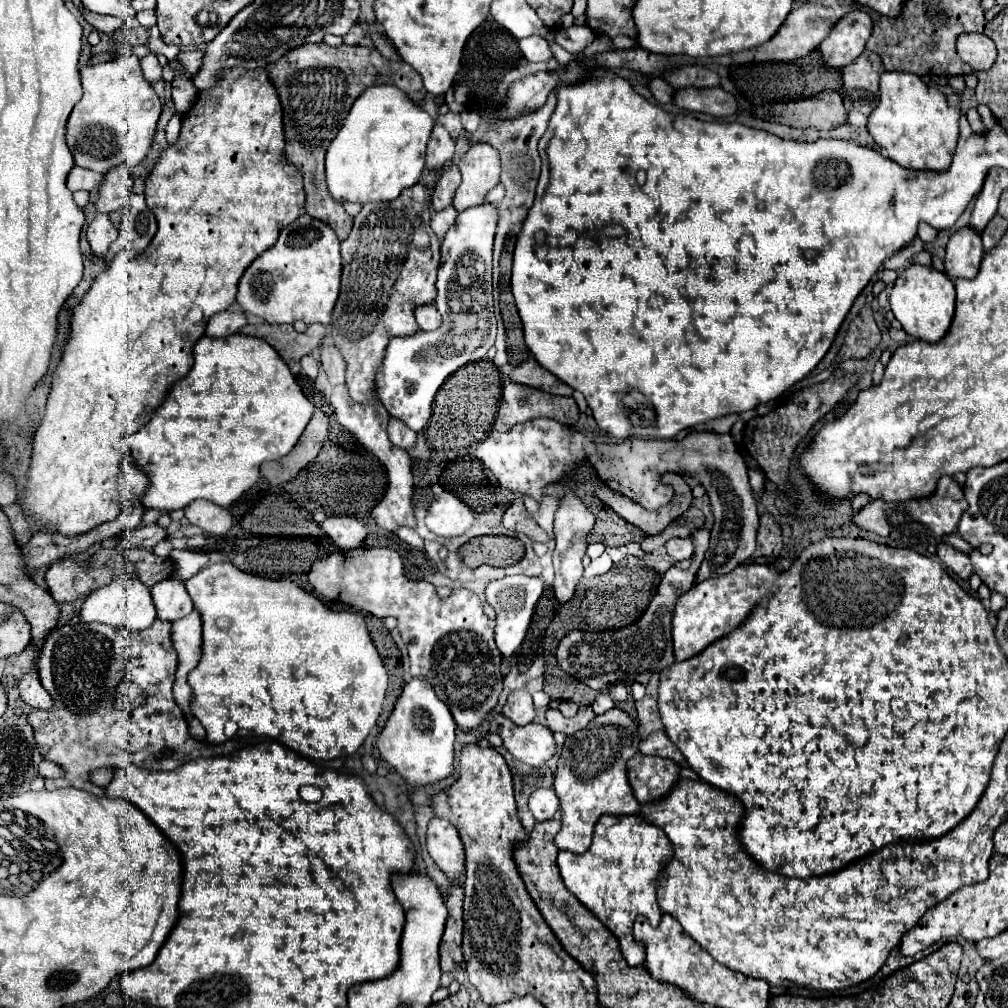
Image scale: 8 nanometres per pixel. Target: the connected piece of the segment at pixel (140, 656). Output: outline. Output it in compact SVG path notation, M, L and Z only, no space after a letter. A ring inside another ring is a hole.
M154 620L150 628L140 632L100 622L64 624L52 630L38 656L38 676L54 698L54 706L50 710L32 710L28 716L40 754L60 764L68 776L90 776L98 768L124 768L130 764L146 770L174 770L190 760L216 756L222 746L206 746L188 734L186 718L172 696L176 666L170 622L164 620ZM124 672L130 672L146 692L146 706L134 712L114 708L114 688ZM166 750L172 754L160 756Z

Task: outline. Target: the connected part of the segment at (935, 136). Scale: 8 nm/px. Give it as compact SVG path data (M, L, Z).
M884 72L880 78L880 104L868 116L868 130L882 152L902 168L936 170L950 168L958 142L960 112L946 104L946 96L926 86L916 74Z

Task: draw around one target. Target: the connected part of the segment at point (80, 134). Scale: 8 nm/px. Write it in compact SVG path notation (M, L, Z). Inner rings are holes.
M128 54L90 64L80 70L80 78L84 96L66 122L66 144L76 166L106 174L112 166L126 164L128 168L134 168L142 164L154 144L162 102L142 76L140 60Z

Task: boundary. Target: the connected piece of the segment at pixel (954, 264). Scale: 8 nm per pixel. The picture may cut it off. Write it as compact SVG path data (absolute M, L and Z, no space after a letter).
M968 224L950 236L944 256L946 274L952 280L974 278L978 274L982 256L984 256L984 248L982 248L980 234Z

